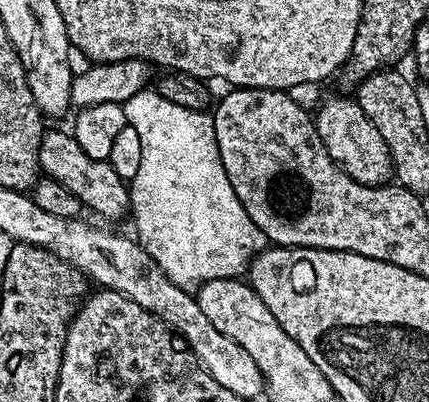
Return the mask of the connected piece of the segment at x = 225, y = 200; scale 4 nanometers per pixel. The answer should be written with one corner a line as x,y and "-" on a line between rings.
154,88
140,91
136,96
129,98
124,105
126,108
127,126
136,128
136,136
140,136
140,169
136,171
136,176
129,179
128,182
130,192
129,213
132,215
132,218
134,214
134,226
138,229
136,241
146,249
148,256
152,256
152,260
156,260
156,264
162,269
164,276
168,276
168,280
172,280
177,286
183,288
197,288
208,280
238,278
245,275
254,257
267,249
268,243
264,232
260,232
260,228
256,228
256,224
252,224
252,216
248,216
248,212
244,212
244,204
240,204
236,192
232,192
232,184
228,180
228,172
224,172
224,164
220,160
220,152
218,151
216,136
214,135
213,117
201,110
180,108
180,104
172,104
172,100
164,100
164,96
160,96
157,89

